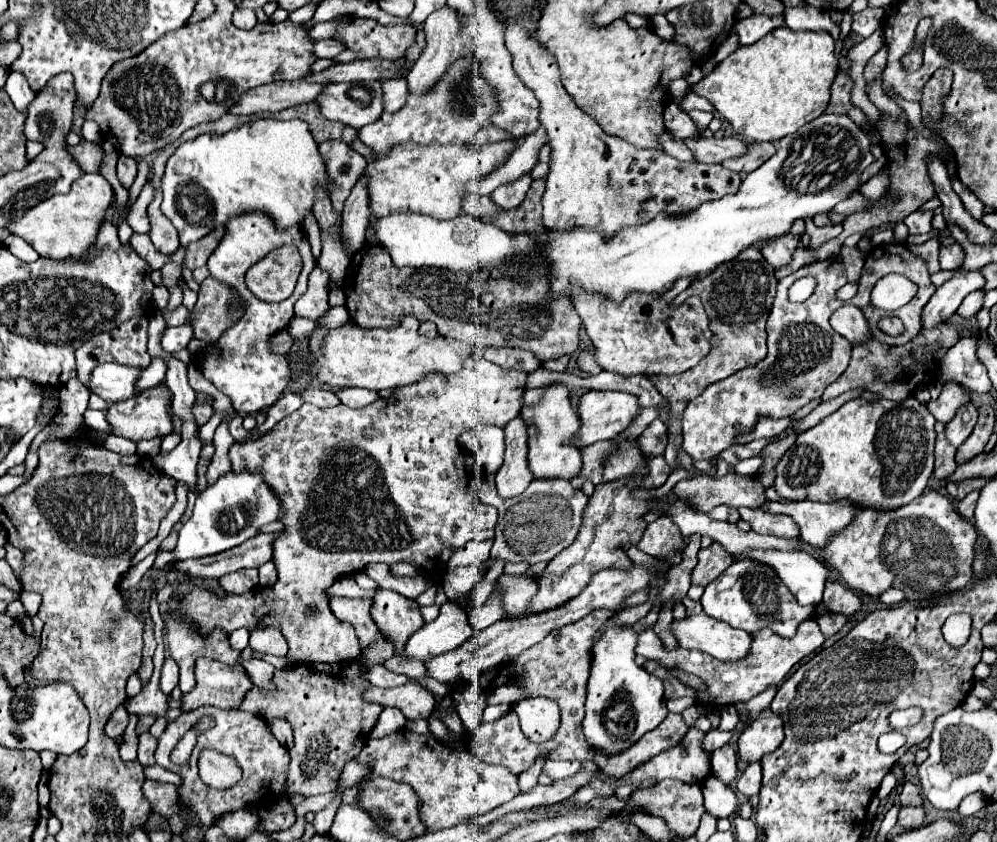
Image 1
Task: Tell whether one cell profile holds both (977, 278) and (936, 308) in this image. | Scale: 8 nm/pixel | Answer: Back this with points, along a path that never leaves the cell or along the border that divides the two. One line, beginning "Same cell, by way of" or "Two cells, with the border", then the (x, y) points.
Same cell, by way of (956, 297)

